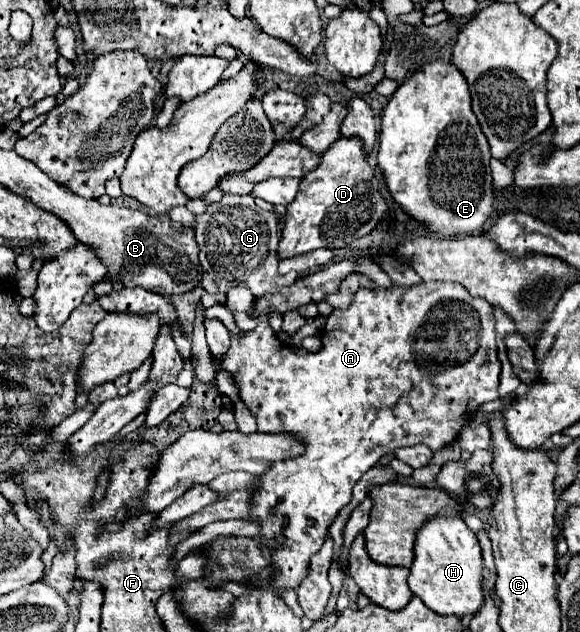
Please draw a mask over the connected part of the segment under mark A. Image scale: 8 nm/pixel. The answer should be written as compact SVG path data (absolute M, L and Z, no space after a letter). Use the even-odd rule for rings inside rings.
M435 281L421 282L420 285L414 285L414 287L396 287L394 285L390 289L382 289L382 287L376 287L374 291L362 289L362 291L358 291L358 295L354 297L354 303L348 309L344 309L344 311L334 309L334 313L326 321L324 333L326 335L322 335L324 337L322 351L318 351L314 355L296 357L290 347L286 347L284 343L280 343L274 337L274 331L268 325L268 315L264 315L262 319L258 319L258 327L254 331L244 333L244 337L232 337L230 351L226 353L226 359L222 359L224 371L228 371L236 381L240 399L246 403L250 413L256 417L258 431L262 431L262 433L290 433L304 445L304 453L300 457L288 459L288 461L278 461L278 463L274 463L274 467L268 467L256 479L258 485L256 485L256 491L252 493L252 499L250 499L248 519L256 521L260 525L260 537L266 539L266 545L268 545L272 557L278 557L278 559L270 559L270 567L278 573L274 573L274 575L258 573L258 575L252 577L252 583L256 587L274 589L280 597L284 595L286 589L296 589L302 583L302 579L308 575L310 557L320 551L320 547L324 545L324 541L328 537L328 527L334 523L340 509L350 503L352 487L368 469L372 469L380 461L382 455L386 455L386 453L390 453L398 447L412 447L412 445L418 445L418 443L424 443L432 451L438 451L438 449L442 449L442 447L446 447L446 445L450 445L458 439L462 425L468 419L474 417L474 413L480 409L480 405L498 399L500 361L498 361L498 347L496 347L496 333L494 333L494 309L486 303L486 299L470 297L467 289L458 283ZM278 537L282 537L280 543L276 541Z

